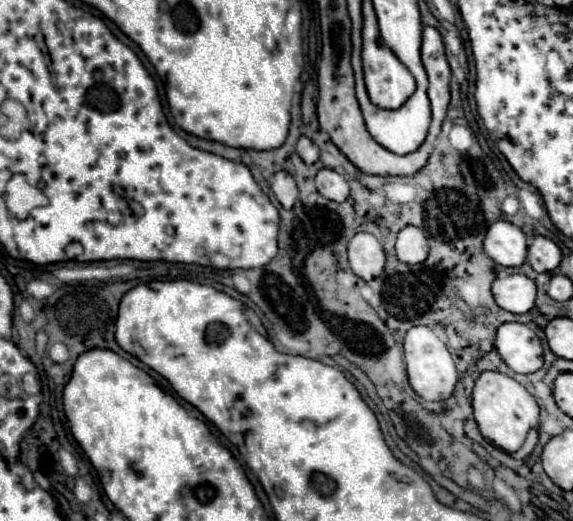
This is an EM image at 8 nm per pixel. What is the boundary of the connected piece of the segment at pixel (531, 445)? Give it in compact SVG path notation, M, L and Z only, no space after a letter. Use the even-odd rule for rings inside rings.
M497 371L481 373L473 389L473 411L479 431L487 441L495 443L515 459L525 459L533 453L539 441L539 405L515 379Z

